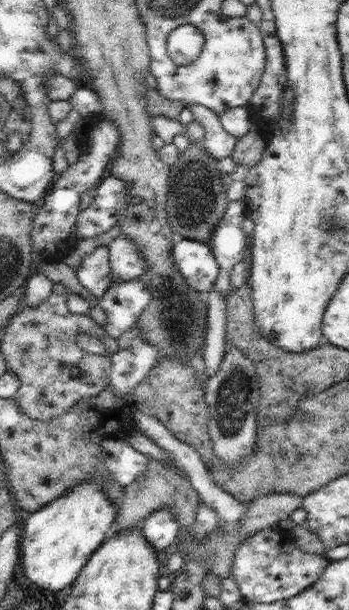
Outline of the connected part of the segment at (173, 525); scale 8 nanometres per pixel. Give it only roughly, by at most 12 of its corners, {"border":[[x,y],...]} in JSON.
{"border":[[161,509],[139,528],[146,543],[159,552],[177,542],[175,512]]}

